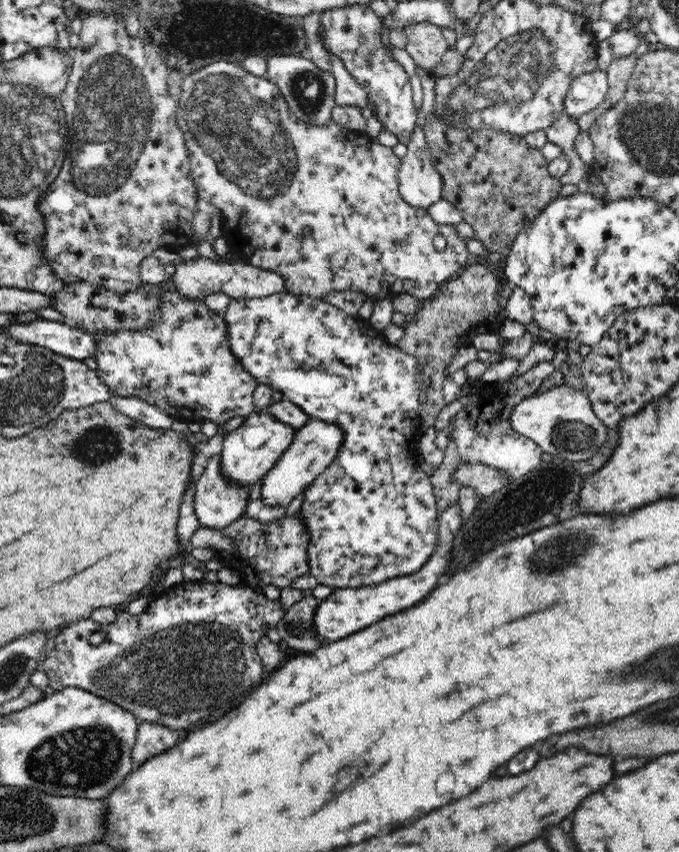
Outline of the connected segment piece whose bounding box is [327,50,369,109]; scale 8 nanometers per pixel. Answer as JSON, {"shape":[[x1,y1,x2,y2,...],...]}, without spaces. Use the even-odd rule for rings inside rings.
{"shape":[[329,50,329,59,332,61,332,74,334,75,336,81,336,90,335,90,335,101,338,106,359,106,363,109,365,106,368,106,369,96,366,94,366,91,355,81,355,78,346,70,344,63,340,61,340,58,331,54]]}

